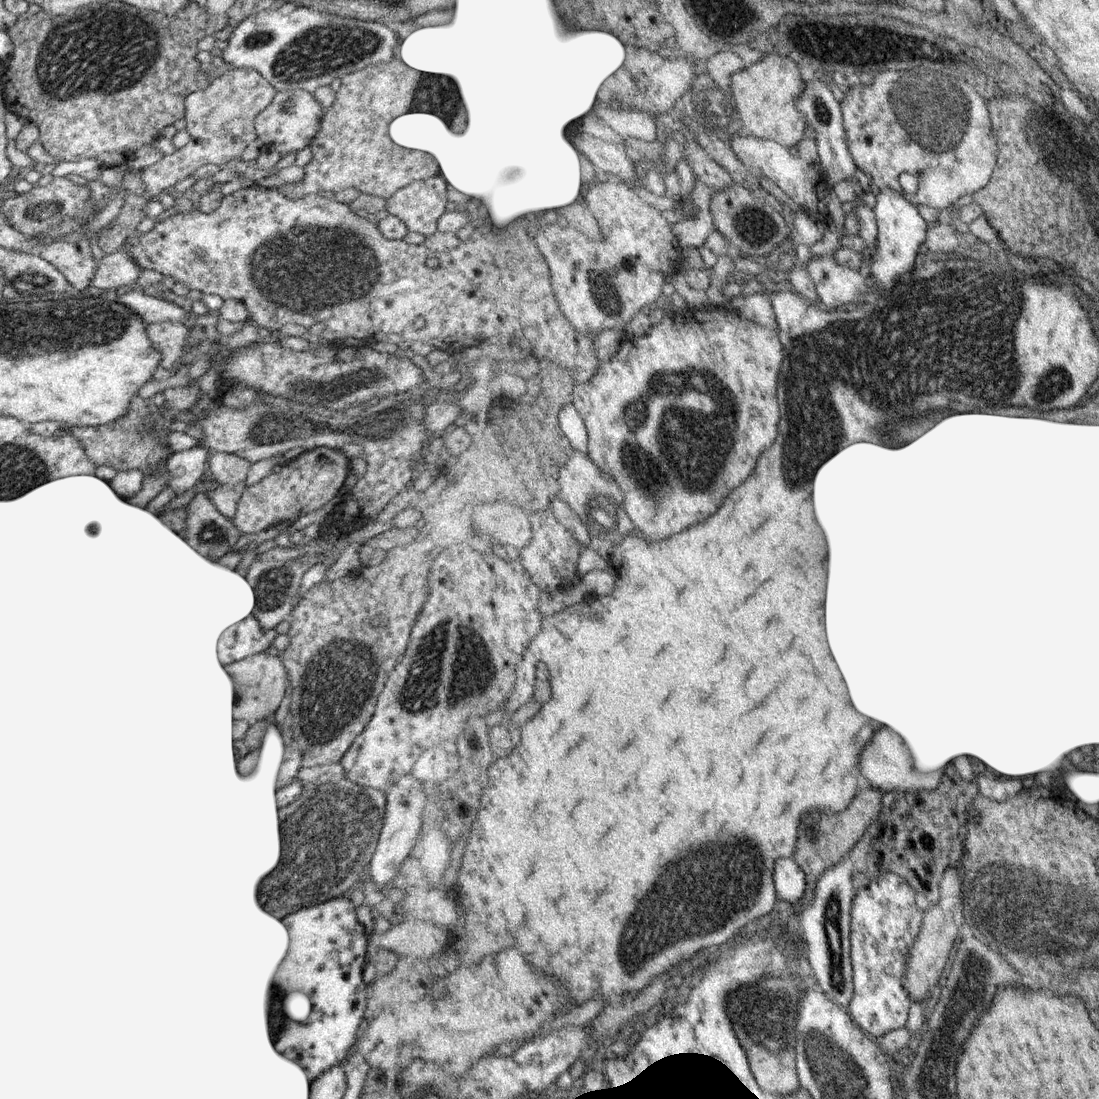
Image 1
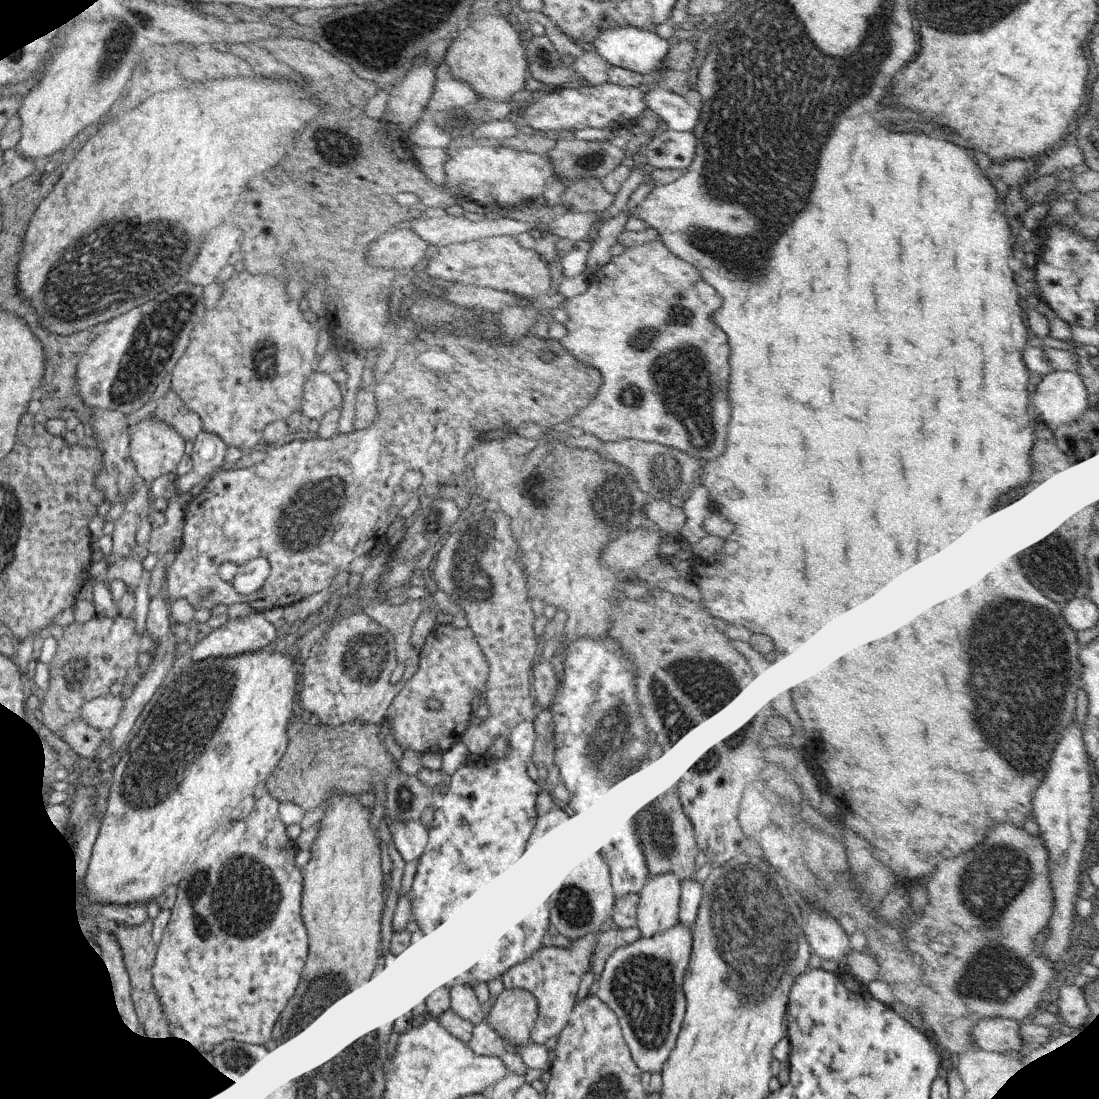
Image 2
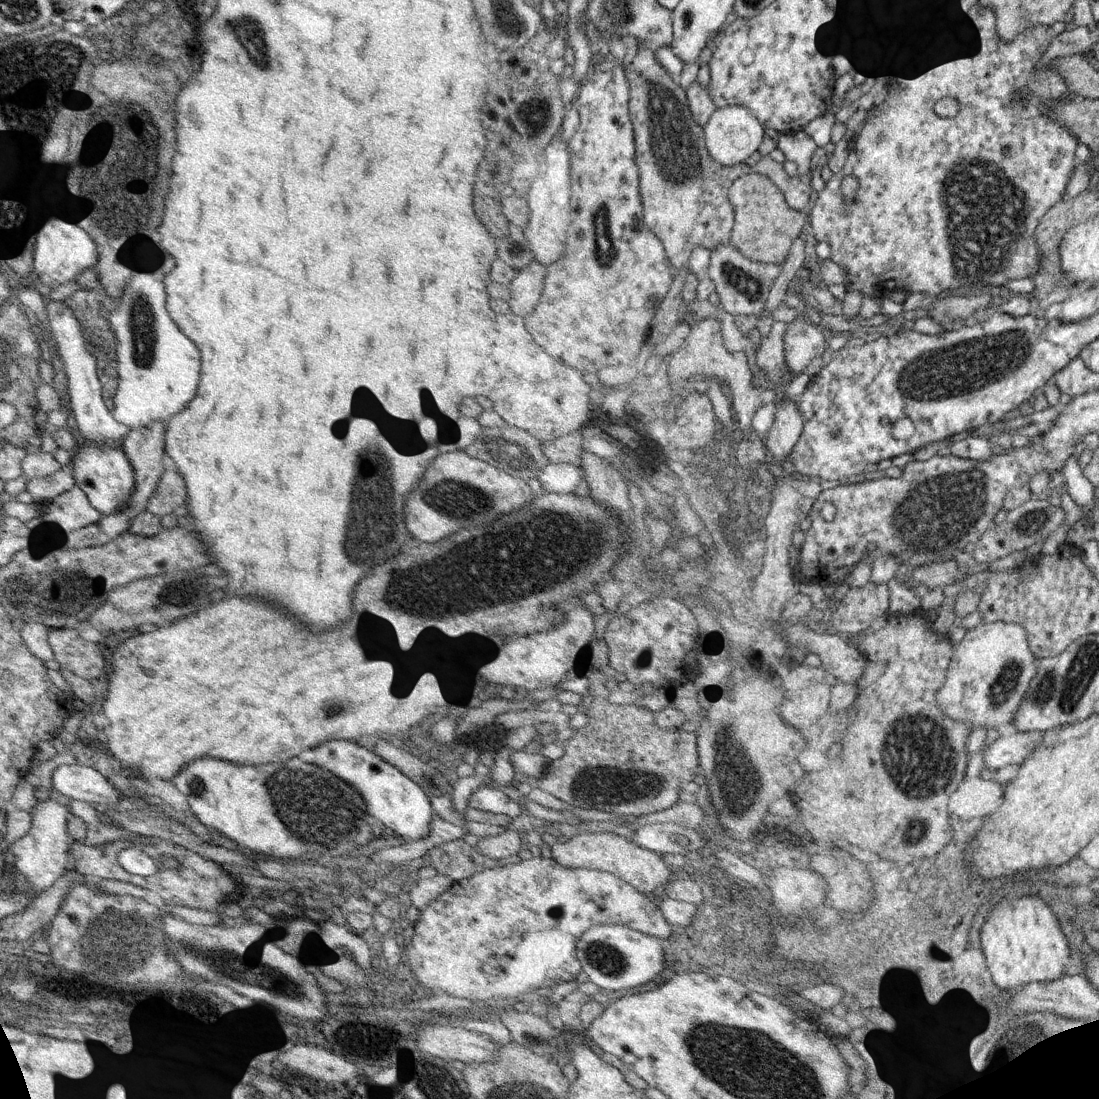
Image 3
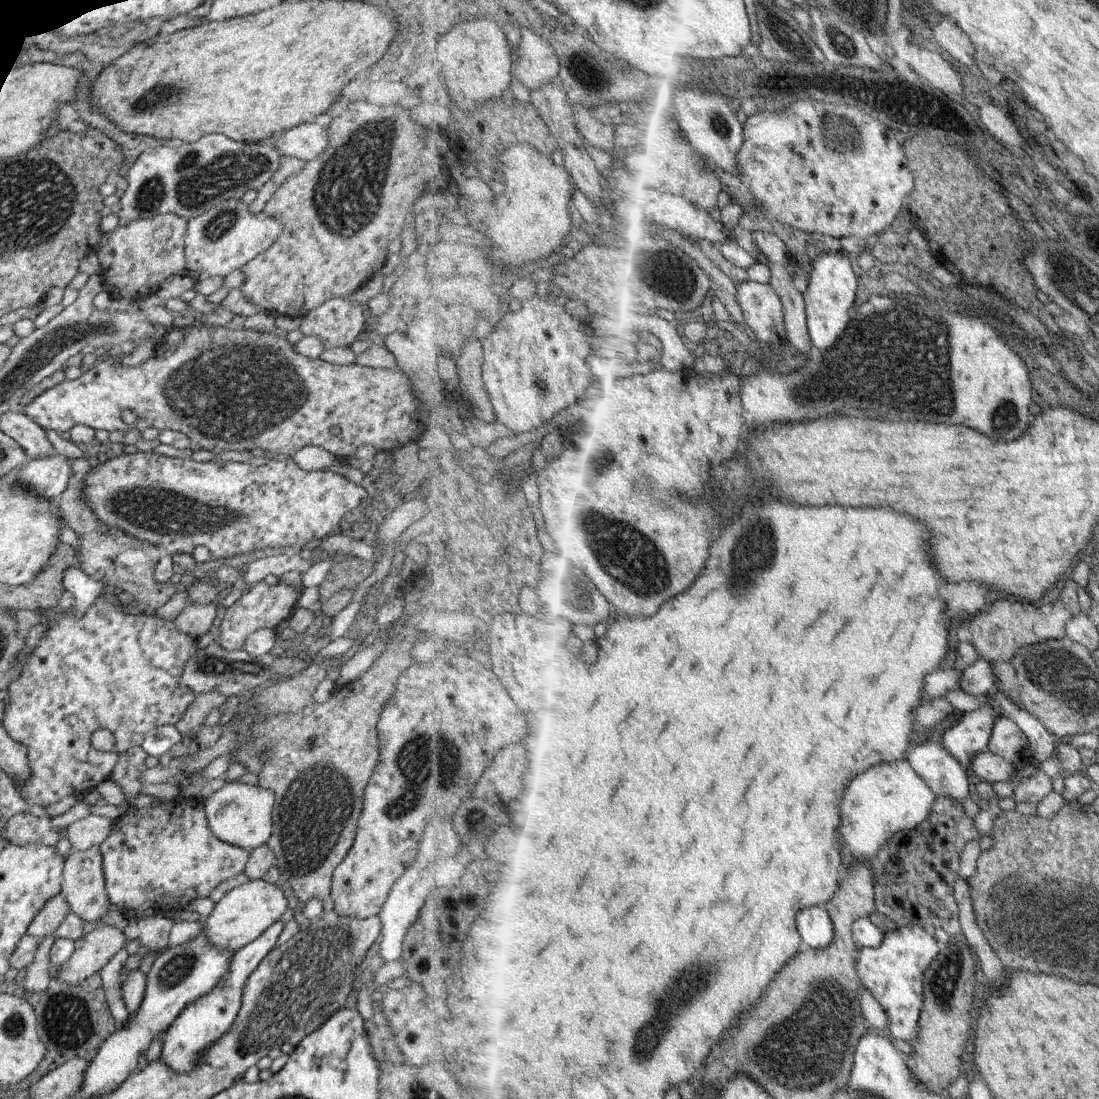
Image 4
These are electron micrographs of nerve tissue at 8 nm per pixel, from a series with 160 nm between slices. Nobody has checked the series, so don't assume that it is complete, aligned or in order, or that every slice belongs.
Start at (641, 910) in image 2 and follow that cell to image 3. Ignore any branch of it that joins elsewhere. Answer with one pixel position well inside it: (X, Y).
(701, 11)

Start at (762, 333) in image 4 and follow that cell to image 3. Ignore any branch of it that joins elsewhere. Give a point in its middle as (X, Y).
(483, 799)

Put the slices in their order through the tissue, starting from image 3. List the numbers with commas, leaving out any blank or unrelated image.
3, 4, 1, 2

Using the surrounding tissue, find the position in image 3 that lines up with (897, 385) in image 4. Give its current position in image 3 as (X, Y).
(327, 788)

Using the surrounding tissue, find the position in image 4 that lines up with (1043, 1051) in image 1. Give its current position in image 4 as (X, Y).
(1080, 1051)

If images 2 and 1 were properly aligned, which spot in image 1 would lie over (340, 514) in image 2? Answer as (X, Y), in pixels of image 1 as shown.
(347, 298)

